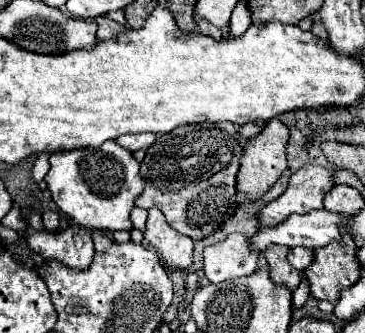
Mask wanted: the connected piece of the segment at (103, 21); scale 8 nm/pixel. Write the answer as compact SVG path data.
M99 17L99 19L93 19L93 21L99 25L99 29L97 29L97 39L99 39L99 41L113 39L113 37L117 37L119 33L127 31L125 25L119 25L119 23L115 23L115 21L107 19L107 17Z

